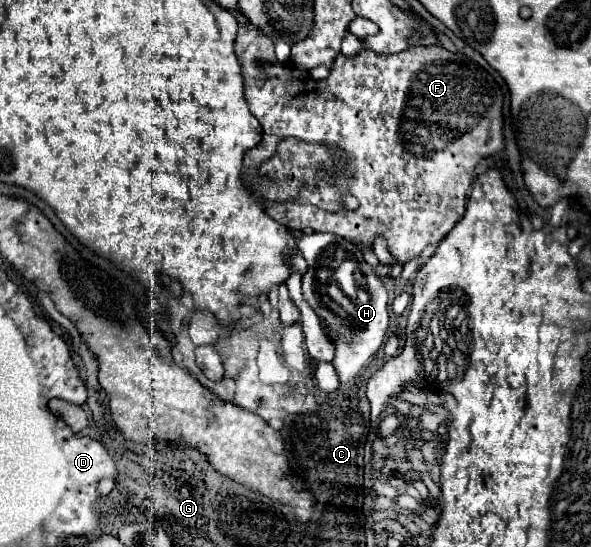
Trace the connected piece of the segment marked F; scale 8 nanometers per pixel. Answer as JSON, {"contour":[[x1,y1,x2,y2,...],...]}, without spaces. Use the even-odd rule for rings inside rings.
{"contour":[[258,33,258,37,242,51,240,65,248,107,260,121,264,133,258,147,252,147,252,151,246,151,244,155,244,185,272,219,292,231,304,231,308,227,314,231,328,231,368,249,372,249,374,239,382,235,394,257,400,263,406,263,418,257,428,245,438,243,462,219,466,211,466,195,474,179,474,167,480,159,504,149,504,93,500,85,478,63,460,51,450,53,440,43,408,47,408,51,400,51,400,55,376,55,374,51,364,51,362,43,358,55,346,57,340,53,336,57,328,79,314,81,312,77,291,77,293,67,290,71,288,63,276,61,272,39],[290,135,330,143,350,153,350,169,354,175,350,193,360,201,358,209,332,213,320,211,310,203,270,201,260,195,254,181,262,179,266,185,276,183,276,179,260,175,260,167,276,153,278,143]]}

